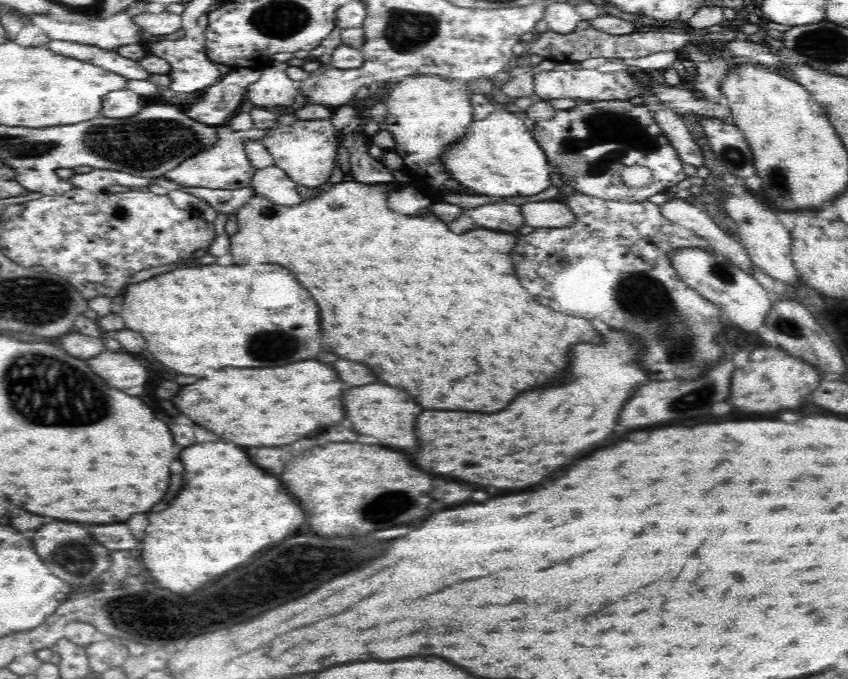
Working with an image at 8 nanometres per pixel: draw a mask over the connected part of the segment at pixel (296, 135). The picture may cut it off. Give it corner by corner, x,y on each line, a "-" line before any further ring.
298,119
292,125
278,124
274,130
268,130
261,141
270,151
275,160
275,165
286,171
286,174
298,185
308,189
318,188
321,184
328,183
332,176
334,164
337,161
339,148
336,129
332,126
331,119
302,120

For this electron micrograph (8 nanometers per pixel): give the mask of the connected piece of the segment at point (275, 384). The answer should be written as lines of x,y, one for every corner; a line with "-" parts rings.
304,360
282,368
226,368
212,378
184,386
172,402
226,444
284,446
320,426
342,422
342,392
344,384
330,366

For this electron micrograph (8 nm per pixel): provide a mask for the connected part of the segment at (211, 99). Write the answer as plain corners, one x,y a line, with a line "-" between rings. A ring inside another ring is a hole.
231,68
218,84
200,93
200,98
185,108
185,113
204,124
223,126
239,111
246,100
248,86
254,84
262,72
249,68

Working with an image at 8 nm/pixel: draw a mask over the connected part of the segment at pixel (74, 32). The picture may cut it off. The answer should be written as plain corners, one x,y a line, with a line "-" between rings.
86,10
84,14
76,14
76,12
66,12
66,14
22,14
22,21
26,20
28,24
37,26
42,35
46,35
52,40
89,44
114,52
116,48
126,46
126,44
144,44
141,40
143,28
133,22
133,17
134,14
128,14
128,12
104,17
96,10

